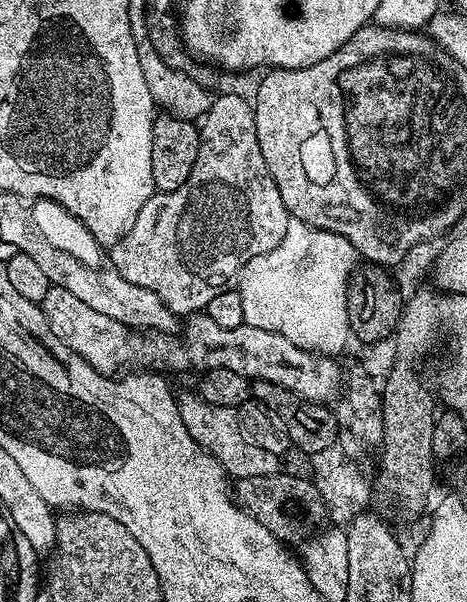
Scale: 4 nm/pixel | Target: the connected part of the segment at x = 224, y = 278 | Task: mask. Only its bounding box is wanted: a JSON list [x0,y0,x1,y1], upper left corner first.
[107,95,290,317]

